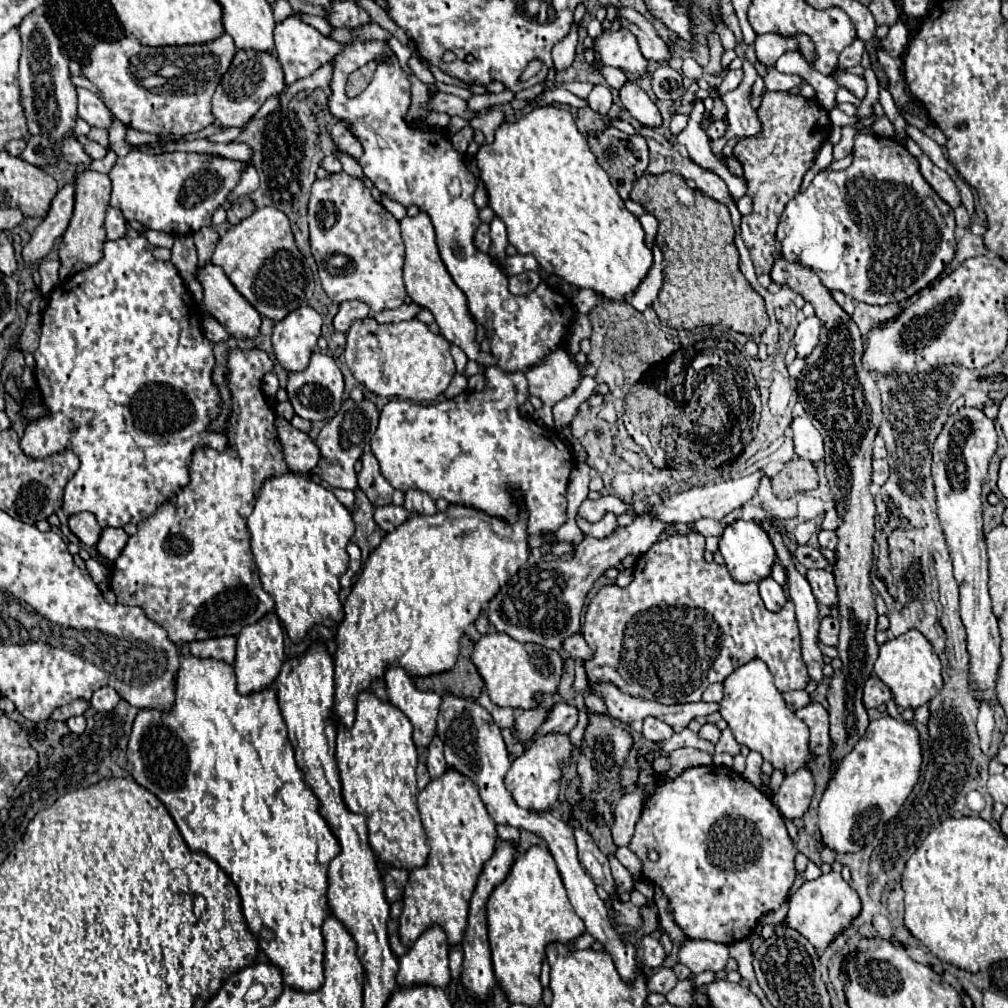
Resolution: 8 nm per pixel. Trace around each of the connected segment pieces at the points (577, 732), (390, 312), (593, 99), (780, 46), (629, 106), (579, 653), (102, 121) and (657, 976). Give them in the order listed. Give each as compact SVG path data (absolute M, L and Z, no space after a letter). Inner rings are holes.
M579 710L578 714L579 718L578 723L575 728L573 728L569 733L569 738L571 743L578 749L581 749L581 745L583 744L584 732L588 723L588 714L584 710Z
M409 303L409 305L401 305L397 309L383 309L379 313L373 315L373 319L377 323L399 323L399 321L405 321L405 319L413 319L417 315L417 311L421 311L421 307L417 307L415 303Z
M595 85L593 91L591 91L589 97L587 97L589 107L591 107L593 111L597 111L597 113L603 113L603 115L611 109L611 101L613 101L611 91L609 91L609 87L605 87L605 85Z
M759 35L755 41L755 53L757 59L771 67L775 61L789 49L799 49L807 61L813 61L813 43L809 43L809 37L793 37L793 39L781 39L781 35Z
M631 79L619 89L619 97L621 103L625 105L625 109L641 123L647 127L659 127L661 125L661 113L657 109L657 105L649 99L649 95Z
M573 635L569 639L565 639L565 649L569 651L569 655L575 659L575 657L581 657L583 661L589 661L593 659L593 651L589 649L589 645L585 643L583 635Z
M77 87L77 115L85 119L91 127L103 127L103 129L109 129L113 119L103 101L83 87Z
M661 967L655 969L653 975L649 977L649 991L651 993L667 993L669 989L673 989L677 984L677 977L669 967Z

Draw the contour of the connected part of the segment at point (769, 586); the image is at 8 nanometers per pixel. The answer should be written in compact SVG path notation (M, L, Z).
M773 577L763 579L763 581L759 583L759 591L761 591L761 599L763 599L765 607L767 607L771 613L777 613L777 611L785 605L785 601L787 601L787 595L785 595L783 587L781 587L779 583L775 583Z

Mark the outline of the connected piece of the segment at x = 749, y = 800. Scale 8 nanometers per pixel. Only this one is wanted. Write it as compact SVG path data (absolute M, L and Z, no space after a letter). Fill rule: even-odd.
M707 765L707 767L693 767L689 771L685 771L681 777L677 777L675 781L663 785L657 789L657 793L653 795L653 799L649 801L649 805L643 809L641 819L637 823L635 835L629 843L629 849L633 853L637 853L637 857L643 861L643 877L649 879L651 883L657 883L669 897L671 903L671 911L675 917L675 923L683 929L683 933L689 939L707 939L707 941L715 941L715 943L725 943L731 945L735 941L743 941L745 937L749 937L749 933L753 931L753 927L757 925L757 921L769 913L775 911L783 905L793 879L795 879L795 855L797 855L797 847L791 843L783 815L779 813L779 809L773 805L773 801L759 789L755 789L747 779L743 779L739 773L735 773L733 769L723 769L723 767L715 767L715 765ZM655 851L657 859L651 859L649 853Z

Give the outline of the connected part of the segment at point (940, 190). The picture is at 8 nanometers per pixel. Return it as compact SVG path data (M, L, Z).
M907 139L905 147L907 147L909 153L919 161L919 171L921 171L923 179L935 189L935 193L937 193L945 203L949 203L951 207L957 207L957 205L961 203L961 199L959 199L959 193L957 193L955 183L951 181L951 177L949 177L945 171L941 171L941 169L921 151L921 147L919 147L913 139Z

